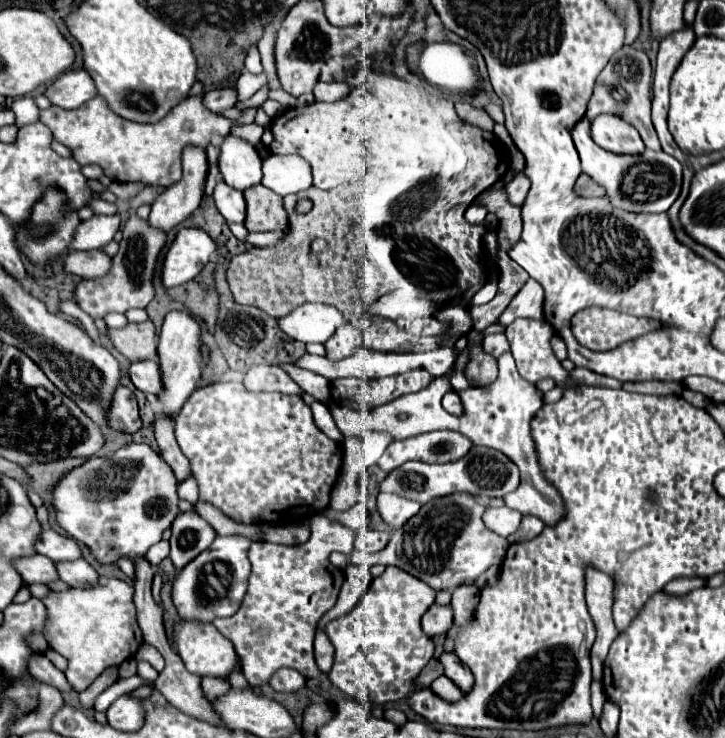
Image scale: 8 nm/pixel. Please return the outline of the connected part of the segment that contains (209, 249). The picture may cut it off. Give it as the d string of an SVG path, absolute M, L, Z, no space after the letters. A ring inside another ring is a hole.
M181 228L171 242L161 270L163 288L173 288L193 280L213 258L215 242L199 228Z

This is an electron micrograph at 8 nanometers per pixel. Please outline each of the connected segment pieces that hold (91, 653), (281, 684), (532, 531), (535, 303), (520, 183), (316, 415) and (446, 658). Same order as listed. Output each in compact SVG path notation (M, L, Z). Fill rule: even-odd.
M101 576L95 586L49 592L41 602L47 608L45 638L53 650L67 658L65 678L75 692L87 690L105 668L133 658L143 644L135 616L133 586L119 578Z
M281 668L277 670L271 680L269 680L269 686L277 692L297 692L299 688L305 686L305 676L301 676L301 672L293 670L293 668Z
M537 517L535 519L523 519L519 526L519 532L509 536L507 540L509 542L527 542L527 540L533 540L543 528L545 528L545 524Z
M527 280L527 284L515 294L499 320L515 318L543 318L543 288L535 280Z
M523 172L515 174L515 180L505 186L505 190L507 190L507 194L509 194L509 202L513 202L515 206L521 208L521 204L525 202L525 196L527 196L527 192L529 192L529 186L531 186L531 184L529 184L529 178L527 178Z
M315 400L315 402L311 404L311 410L313 410L313 420L315 420L315 424L319 426L319 430L325 432L331 440L343 442L343 434L341 434L341 430L337 428L337 424L335 424L335 420L333 420L329 408L327 408L323 402L317 402L317 400Z
M443 652L439 658L445 666L445 676L449 680L453 680L453 684L457 684L457 688L463 692L463 696L467 696L473 690L473 674L471 670L453 654Z

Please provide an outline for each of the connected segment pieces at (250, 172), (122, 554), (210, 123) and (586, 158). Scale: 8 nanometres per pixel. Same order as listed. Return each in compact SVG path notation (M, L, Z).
M229 134L225 136L219 152L219 170L223 180L237 190L247 190L261 184L261 158L255 146Z
M125 444L113 456L91 456L79 468L65 472L51 494L51 504L57 514L57 524L79 544L87 546L93 558L99 564L117 564L119 558L129 558L135 562L135 556L145 556L147 550L157 544L163 532L171 526L177 508L177 480L167 462L153 452L147 444Z
M229 82L205 86L203 92L191 96L171 108L165 120L157 124L137 124L129 120L121 120L121 116L113 114L103 98L93 98L77 110L63 110L51 106L41 110L39 120L49 126L53 138L67 146L73 158L79 164L97 164L103 168L105 176L113 182L143 182L157 188L167 188L181 180L181 150L187 144L195 144L207 148L211 140L211 132L231 132L231 128L239 124L251 124L255 118L255 108L245 110L239 120L227 120L209 112L203 106L203 95L214 89L230 87Z
M581 118L571 130L573 144L579 152L581 168L587 176L591 176L599 186L605 188L611 204L615 208L623 208L629 212L667 212L671 204L677 200L681 192L681 164L665 154L645 150L637 156L621 156L611 154L599 148L589 136L589 120Z

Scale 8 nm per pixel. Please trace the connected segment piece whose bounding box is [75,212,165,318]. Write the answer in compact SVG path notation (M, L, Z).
M135 212L129 216L123 228L123 240L119 242L119 252L111 258L111 270L93 280L81 280L75 288L77 306L85 310L91 318L103 318L107 312L127 312L131 308L145 308L153 300L153 268L161 248L165 246L165 232L153 228L147 220L139 218Z

